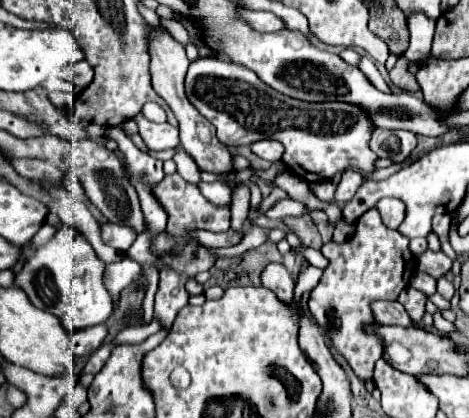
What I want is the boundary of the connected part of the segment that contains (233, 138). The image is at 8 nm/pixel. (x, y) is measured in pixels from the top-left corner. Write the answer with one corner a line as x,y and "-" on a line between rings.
204,57
190,63
184,87
190,103
216,127
216,135
224,145
238,147
260,139
276,139
286,149
282,161
308,183
332,179
350,167
364,173
376,171
378,155
370,149
374,125
370,115
354,103
296,101
270,89
244,65

